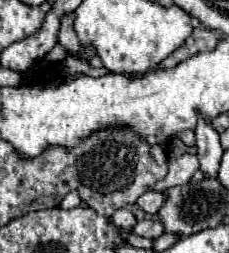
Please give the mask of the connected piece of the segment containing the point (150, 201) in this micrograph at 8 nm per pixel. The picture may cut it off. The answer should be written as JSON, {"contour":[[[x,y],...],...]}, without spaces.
{"contour":[[[146,191],[136,203],[138,207],[142,207],[148,213],[156,213],[164,205],[164,201],[166,201],[164,191]]]}

